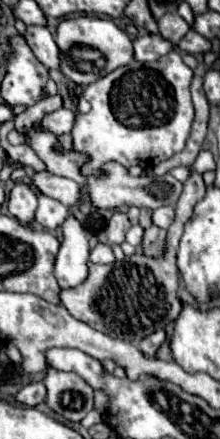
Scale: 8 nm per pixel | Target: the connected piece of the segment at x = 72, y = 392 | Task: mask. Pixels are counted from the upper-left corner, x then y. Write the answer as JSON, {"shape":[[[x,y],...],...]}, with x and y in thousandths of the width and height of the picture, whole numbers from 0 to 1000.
{"shape":[[[209,836],[209,923],[236,941],[291,950],[300,959],[364,964],[400,936],[427,932],[427,891],[418,882],[355,859],[345,850],[264,845]]]}

